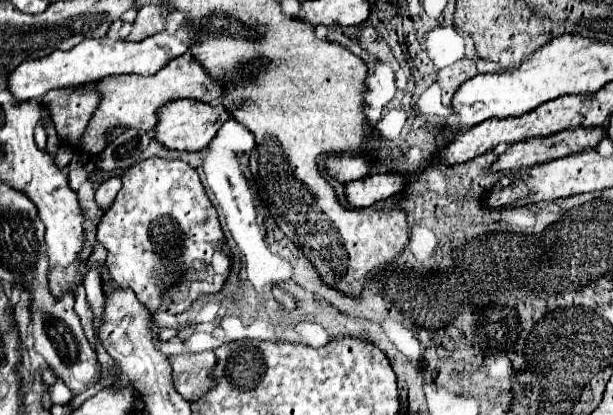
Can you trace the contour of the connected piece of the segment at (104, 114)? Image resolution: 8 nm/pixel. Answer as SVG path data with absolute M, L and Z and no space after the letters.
M185 52L175 60L169 60L157 74L151 76L111 76L95 84L95 90L101 94L101 102L83 134L83 150L91 154L101 154L103 148L109 144L107 134L115 128L137 128L137 130L153 130L157 124L155 110L171 100L179 98L195 98L201 102L211 102L213 98L221 98L223 86L219 86L211 76L203 70L203 66Z

